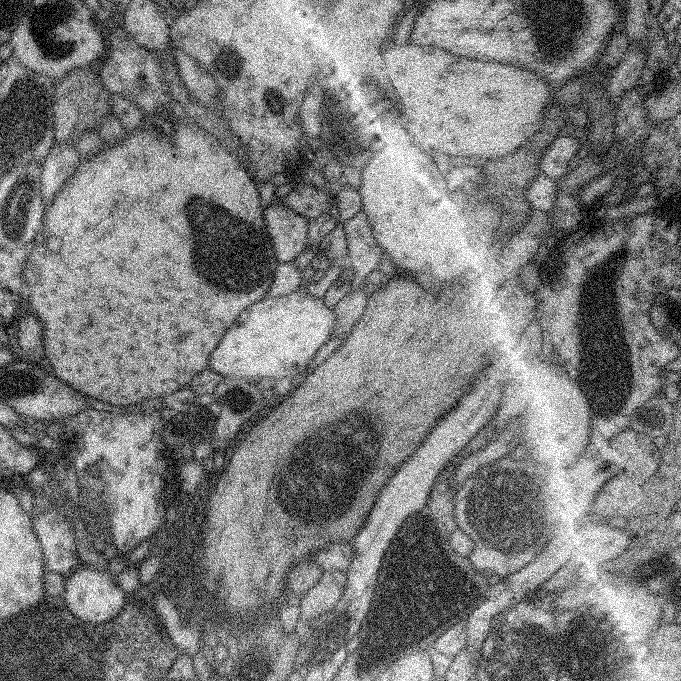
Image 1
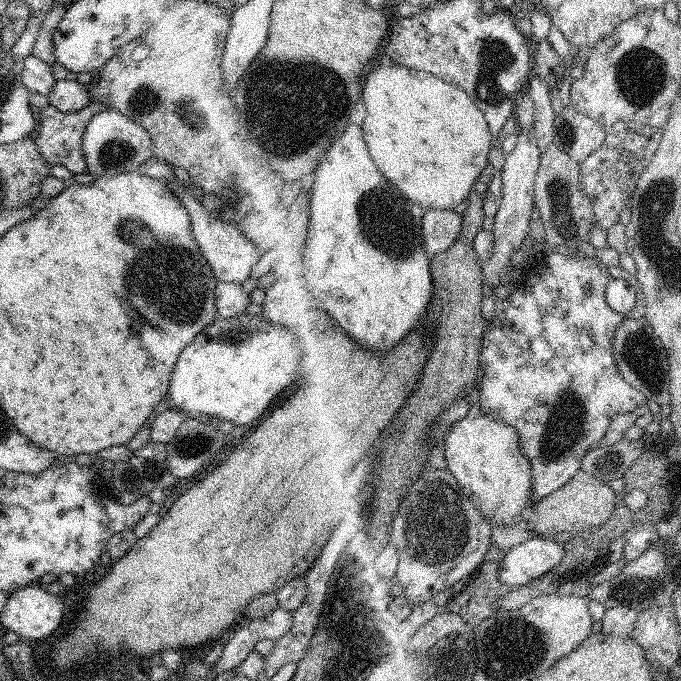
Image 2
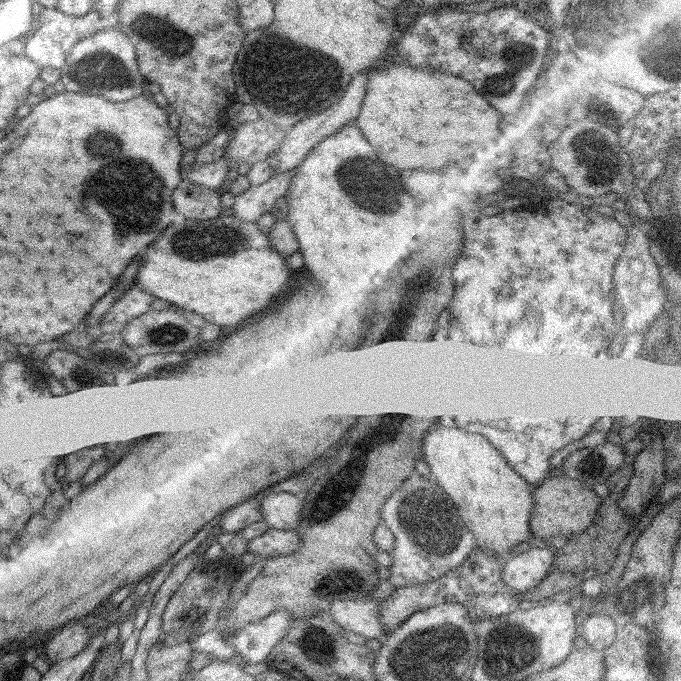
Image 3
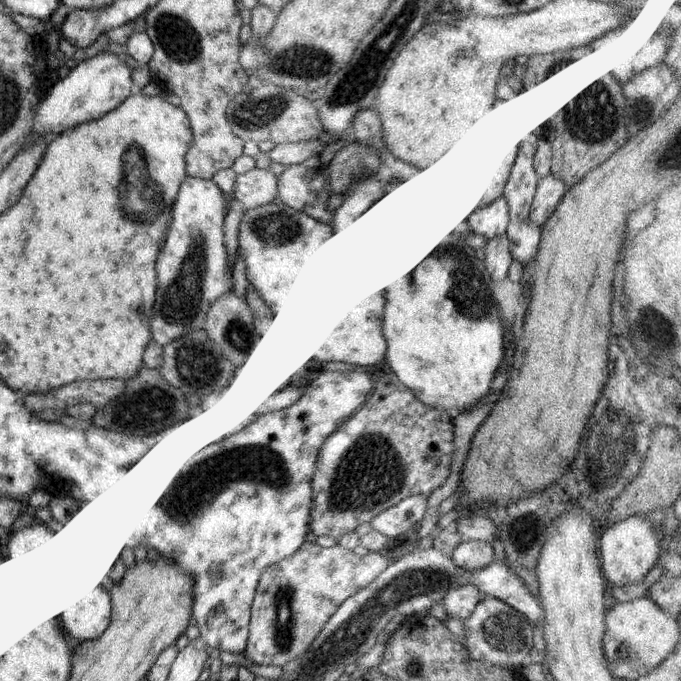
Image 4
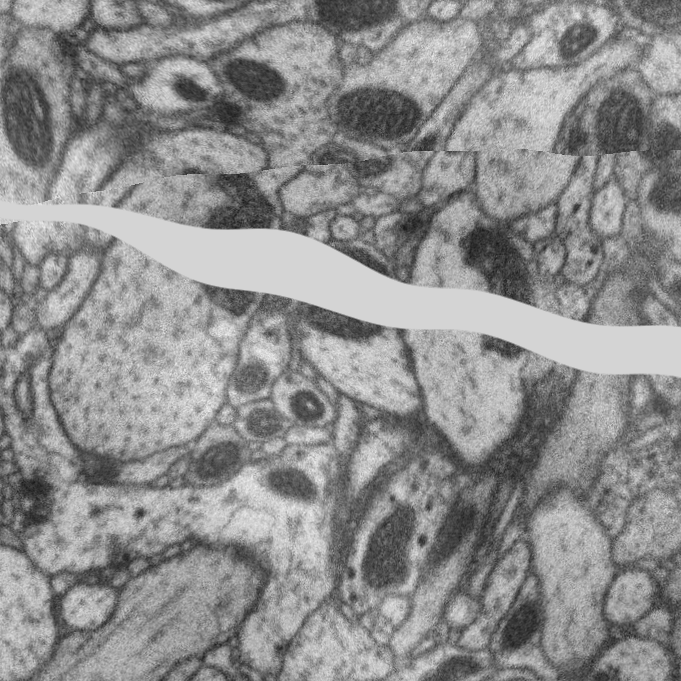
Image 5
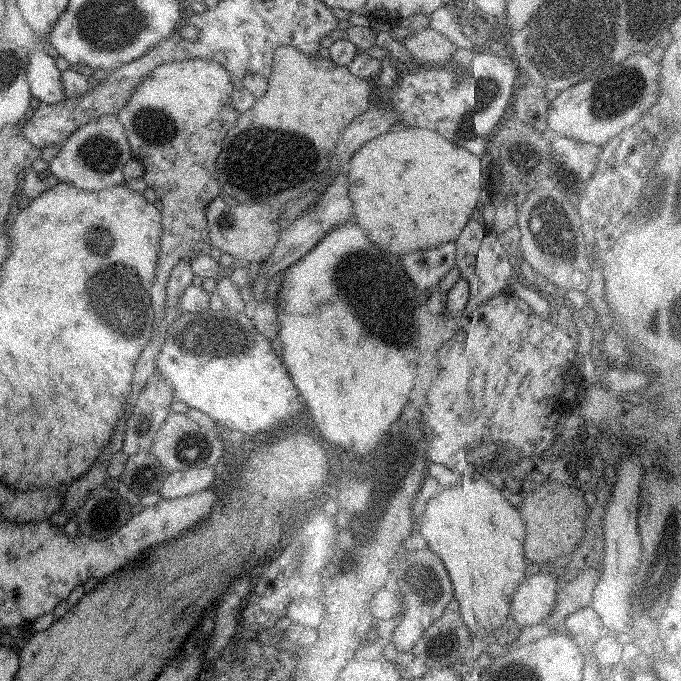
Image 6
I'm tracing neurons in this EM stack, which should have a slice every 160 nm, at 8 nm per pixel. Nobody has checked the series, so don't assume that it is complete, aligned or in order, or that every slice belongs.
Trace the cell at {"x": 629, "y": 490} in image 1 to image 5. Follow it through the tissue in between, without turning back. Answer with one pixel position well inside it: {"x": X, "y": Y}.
{"x": 655, "y": 527}

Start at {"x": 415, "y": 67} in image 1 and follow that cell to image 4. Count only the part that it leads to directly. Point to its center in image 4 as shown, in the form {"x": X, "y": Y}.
{"x": 439, "y": 97}

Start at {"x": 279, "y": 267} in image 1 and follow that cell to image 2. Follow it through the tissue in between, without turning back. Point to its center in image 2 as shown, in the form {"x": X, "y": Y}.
{"x": 230, "y": 300}

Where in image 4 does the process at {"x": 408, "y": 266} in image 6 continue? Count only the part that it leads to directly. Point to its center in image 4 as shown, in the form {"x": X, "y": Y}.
{"x": 494, "y": 219}

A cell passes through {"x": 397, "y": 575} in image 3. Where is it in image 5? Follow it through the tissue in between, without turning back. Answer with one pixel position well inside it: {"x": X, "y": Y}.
{"x": 509, "y": 573}

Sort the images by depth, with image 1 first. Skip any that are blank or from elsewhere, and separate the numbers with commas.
1, 2, 3, 6, 5, 4

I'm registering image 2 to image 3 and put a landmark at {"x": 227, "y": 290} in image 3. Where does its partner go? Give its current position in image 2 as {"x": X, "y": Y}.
{"x": 269, "y": 377}

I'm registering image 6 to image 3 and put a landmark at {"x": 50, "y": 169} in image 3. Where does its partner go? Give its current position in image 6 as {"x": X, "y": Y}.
{"x": 45, "y": 268}

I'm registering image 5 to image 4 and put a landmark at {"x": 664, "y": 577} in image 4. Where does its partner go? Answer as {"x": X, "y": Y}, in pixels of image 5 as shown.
{"x": 678, "y": 618}

